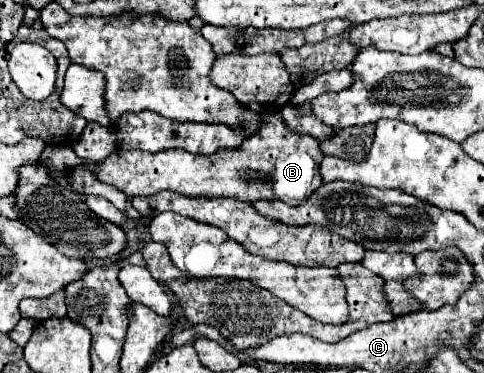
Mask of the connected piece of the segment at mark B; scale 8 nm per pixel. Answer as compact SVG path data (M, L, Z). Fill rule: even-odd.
M280 113L266 115L264 127L256 135L246 139L238 149L222 149L214 155L192 155L180 149L166 149L160 153L146 151L114 151L100 163L96 177L102 183L110 183L128 197L154 195L158 191L176 191L186 197L232 197L240 201L280 199L290 205L300 205L322 183L318 175L324 155L318 141L310 135L288 131Z

